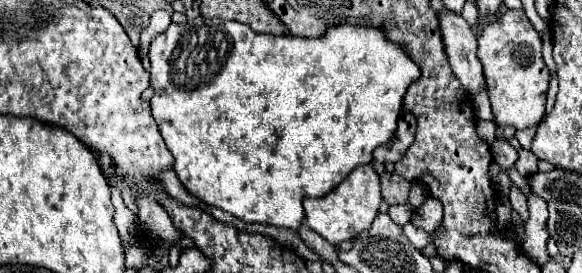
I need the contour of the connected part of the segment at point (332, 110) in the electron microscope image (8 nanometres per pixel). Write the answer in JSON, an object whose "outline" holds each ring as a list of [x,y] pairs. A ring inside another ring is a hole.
{"outline":[[[196,18],[196,20],[190,20],[190,22],[186,22],[186,24],[170,24],[168,28],[166,28],[166,32],[162,32],[162,34],[158,34],[154,40],[152,40],[152,44],[150,44],[150,86],[154,88],[154,96],[152,96],[152,100],[150,100],[150,106],[152,106],[152,116],[154,116],[154,120],[156,120],[156,124],[158,124],[158,128],[160,128],[160,134],[162,134],[162,138],[164,138],[164,142],[166,142],[166,146],[168,146],[168,150],[172,152],[172,156],[174,156],[174,172],[176,172],[176,176],[178,176],[178,180],[180,180],[180,184],[188,190],[188,194],[190,196],[196,196],[196,198],[200,198],[202,202],[206,202],[206,204],[210,204],[210,206],[216,206],[216,208],[220,208],[220,210],[224,210],[224,212],[228,212],[228,214],[232,214],[232,216],[236,216],[236,218],[240,218],[240,220],[244,220],[244,222],[260,222],[260,224],[270,224],[270,226],[282,226],[282,228],[290,228],[290,230],[298,230],[298,226],[302,224],[302,220],[304,220],[304,212],[302,212],[302,200],[306,198],[306,196],[324,196],[324,194],[328,194],[330,190],[334,190],[356,166],[362,166],[362,164],[368,164],[368,162],[372,162],[372,152],[374,152],[374,148],[376,146],[380,146],[380,144],[384,144],[384,142],[388,142],[392,136],[394,136],[394,132],[396,132],[396,122],[398,122],[398,116],[400,116],[400,112],[402,112],[402,98],[404,98],[404,94],[406,94],[406,88],[420,76],[420,68],[410,60],[410,56],[404,52],[404,48],[400,48],[400,44],[388,44],[388,40],[386,40],[386,36],[384,36],[384,32],[380,30],[380,28],[368,28],[368,26],[350,26],[350,24],[340,24],[340,26],[332,26],[332,28],[328,28],[328,34],[326,36],[322,36],[322,38],[298,38],[298,36],[272,36],[272,34],[260,34],[260,32],[254,32],[252,28],[248,28],[248,24],[240,24],[240,22],[224,22],[224,20],[220,20],[220,18]]]}

